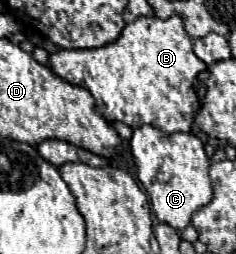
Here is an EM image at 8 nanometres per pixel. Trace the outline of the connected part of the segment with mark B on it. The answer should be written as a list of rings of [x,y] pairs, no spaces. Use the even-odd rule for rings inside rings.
[[[155,16],[137,18],[135,22],[125,26],[125,30],[115,42],[91,50],[59,50],[49,56],[49,66],[65,82],[89,90],[91,96],[95,98],[97,112],[109,122],[117,120],[131,128],[153,124],[165,134],[191,130],[197,110],[201,106],[201,98],[195,88],[197,76],[207,70],[207,64],[195,56],[193,42],[187,36],[183,28],[183,20],[179,16],[171,16],[167,20],[159,20]]]

